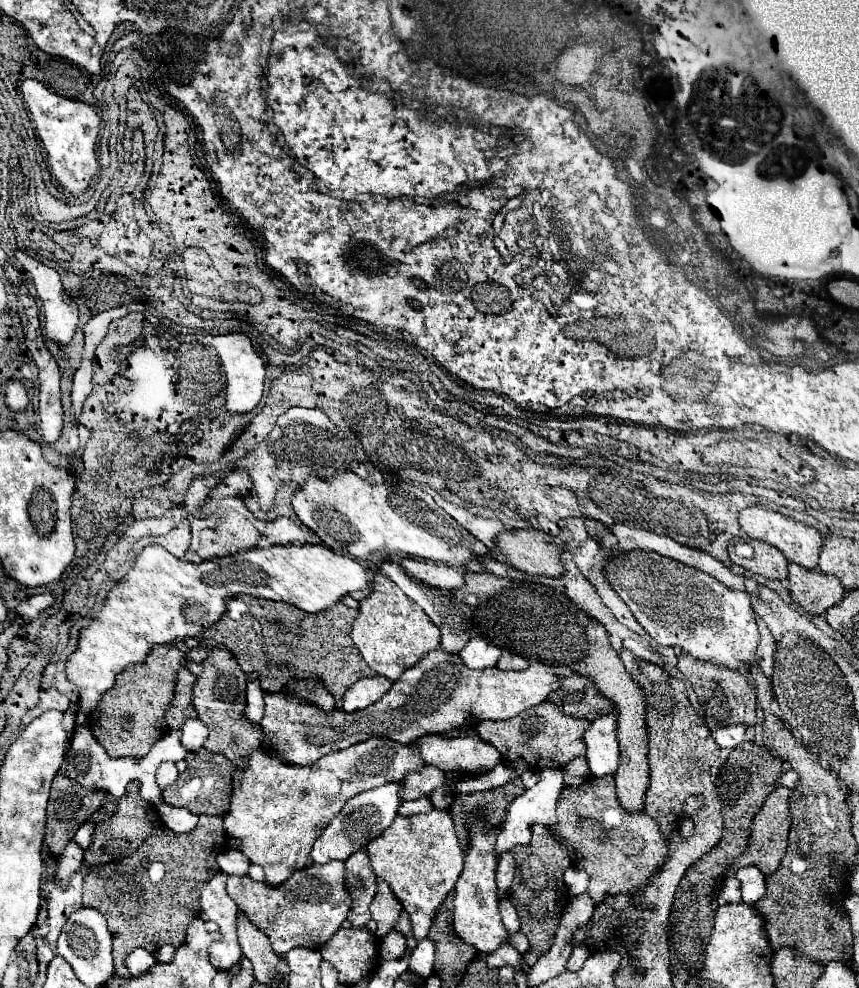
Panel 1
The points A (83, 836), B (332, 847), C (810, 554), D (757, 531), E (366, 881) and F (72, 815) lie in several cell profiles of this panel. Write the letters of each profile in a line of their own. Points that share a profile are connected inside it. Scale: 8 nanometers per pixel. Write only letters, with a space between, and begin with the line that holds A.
A
B
C D
E
F

